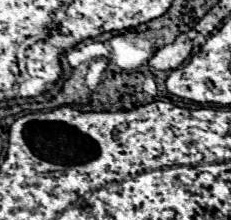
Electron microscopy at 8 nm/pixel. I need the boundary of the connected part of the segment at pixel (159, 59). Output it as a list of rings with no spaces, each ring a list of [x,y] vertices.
[[[183,34],[169,46],[163,46],[155,52],[155,56],[149,60],[149,68],[153,70],[173,70],[181,66],[191,56],[193,44],[183,44]]]

